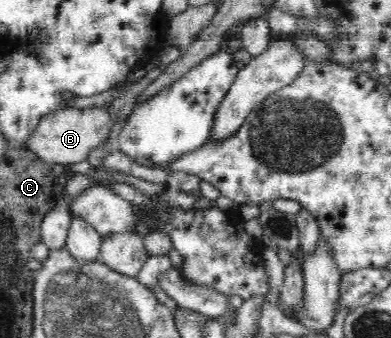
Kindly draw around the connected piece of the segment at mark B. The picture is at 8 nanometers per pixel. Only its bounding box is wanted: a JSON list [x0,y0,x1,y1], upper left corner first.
[29,108,114,165]

